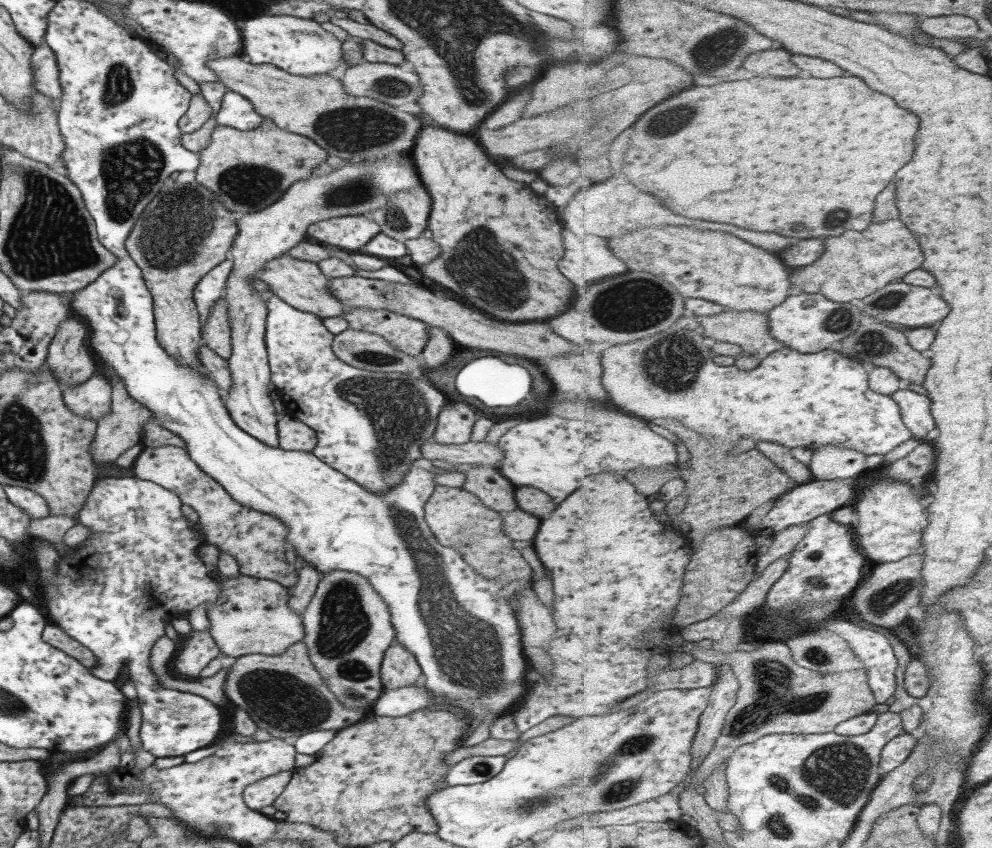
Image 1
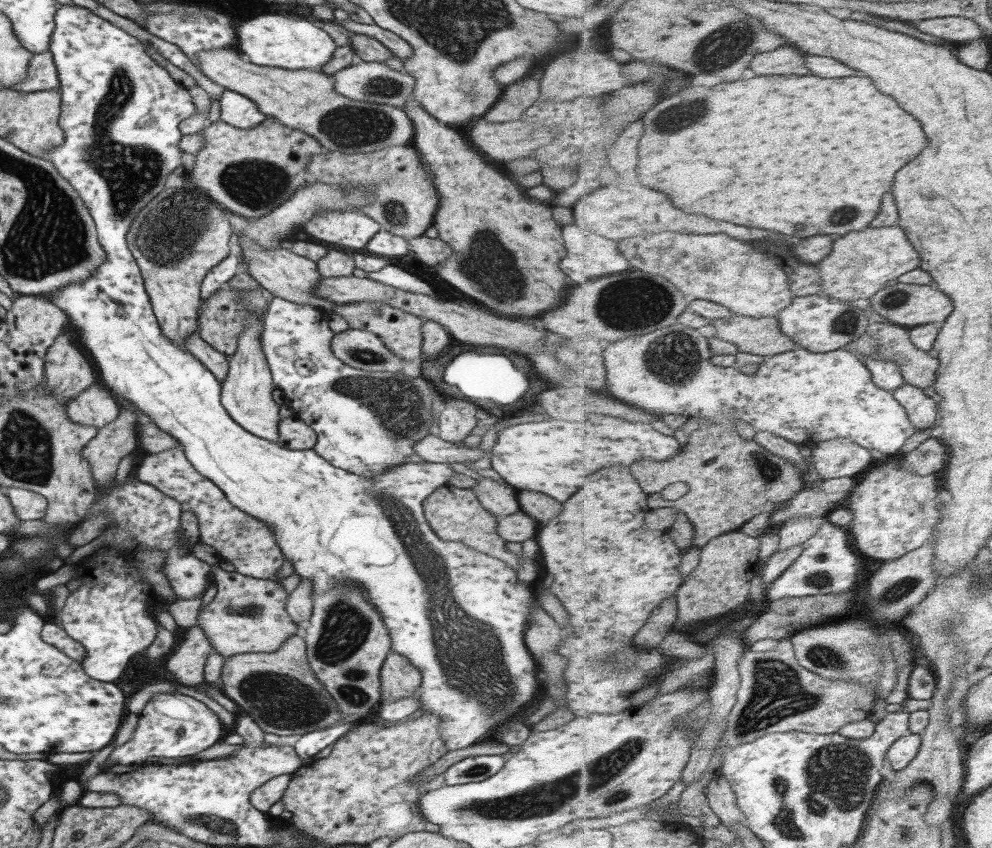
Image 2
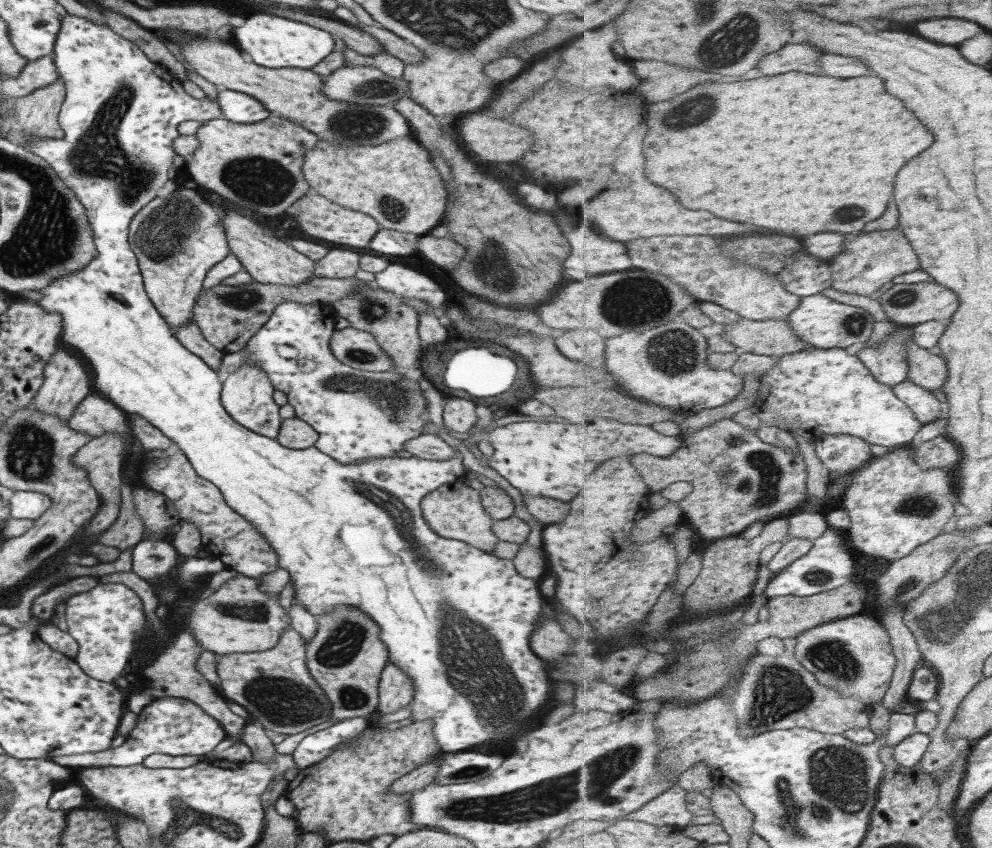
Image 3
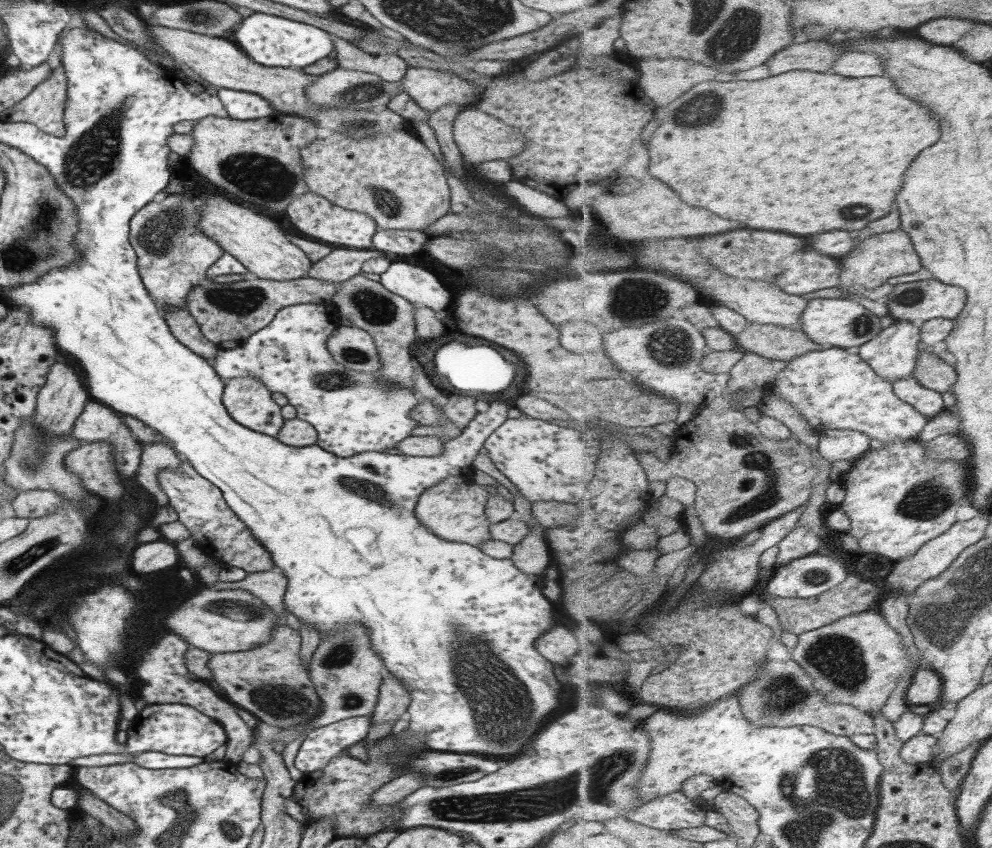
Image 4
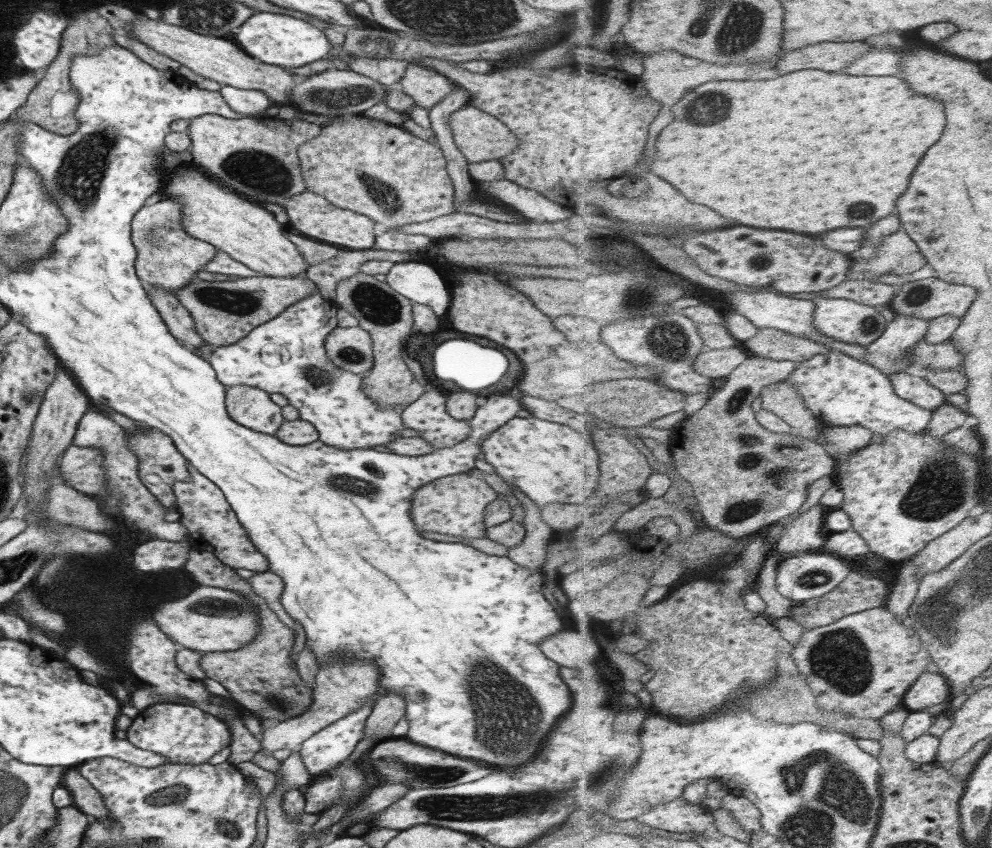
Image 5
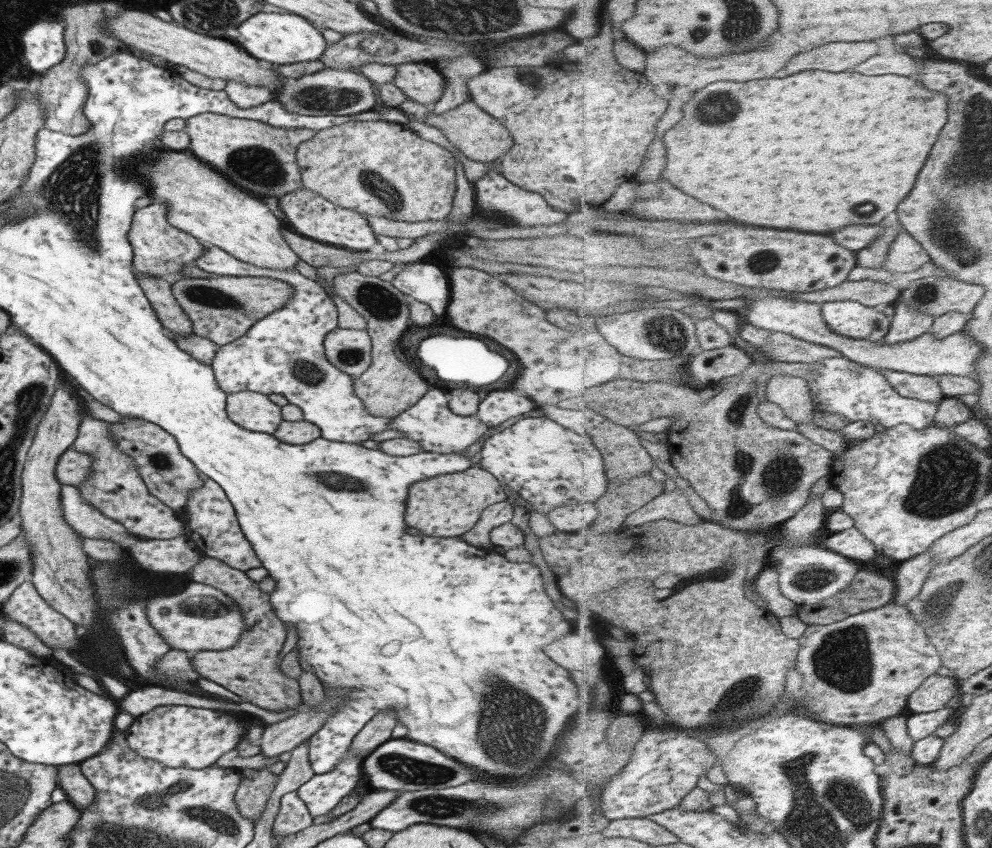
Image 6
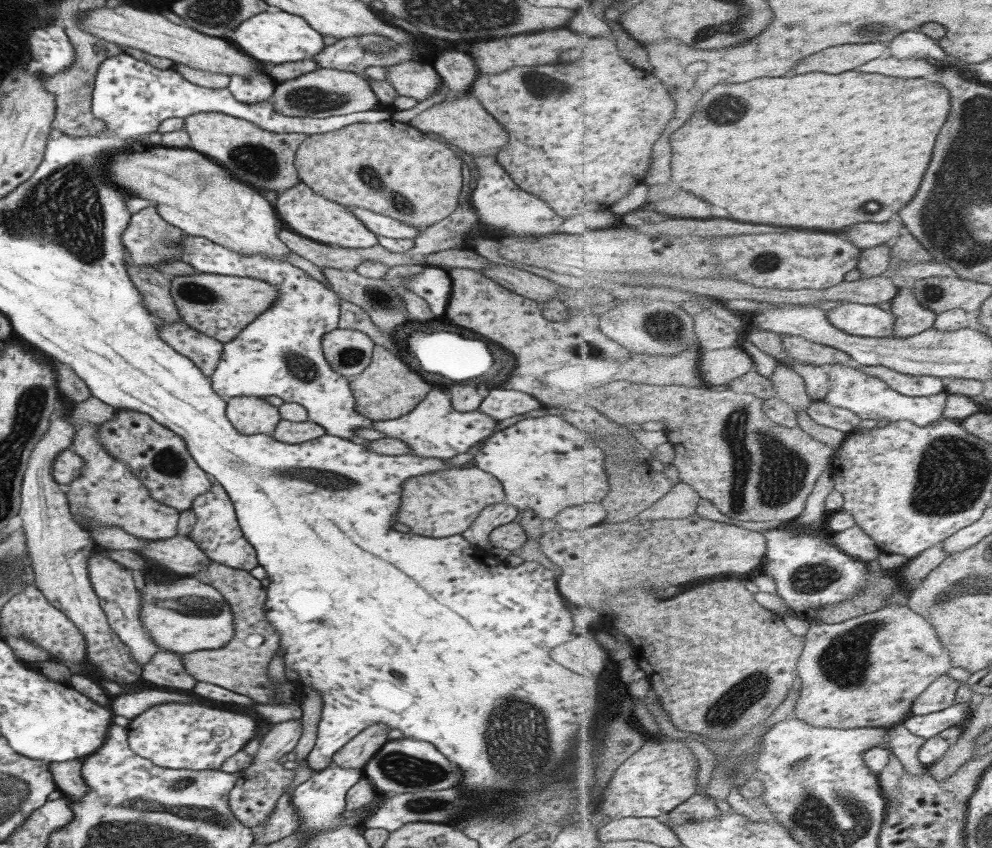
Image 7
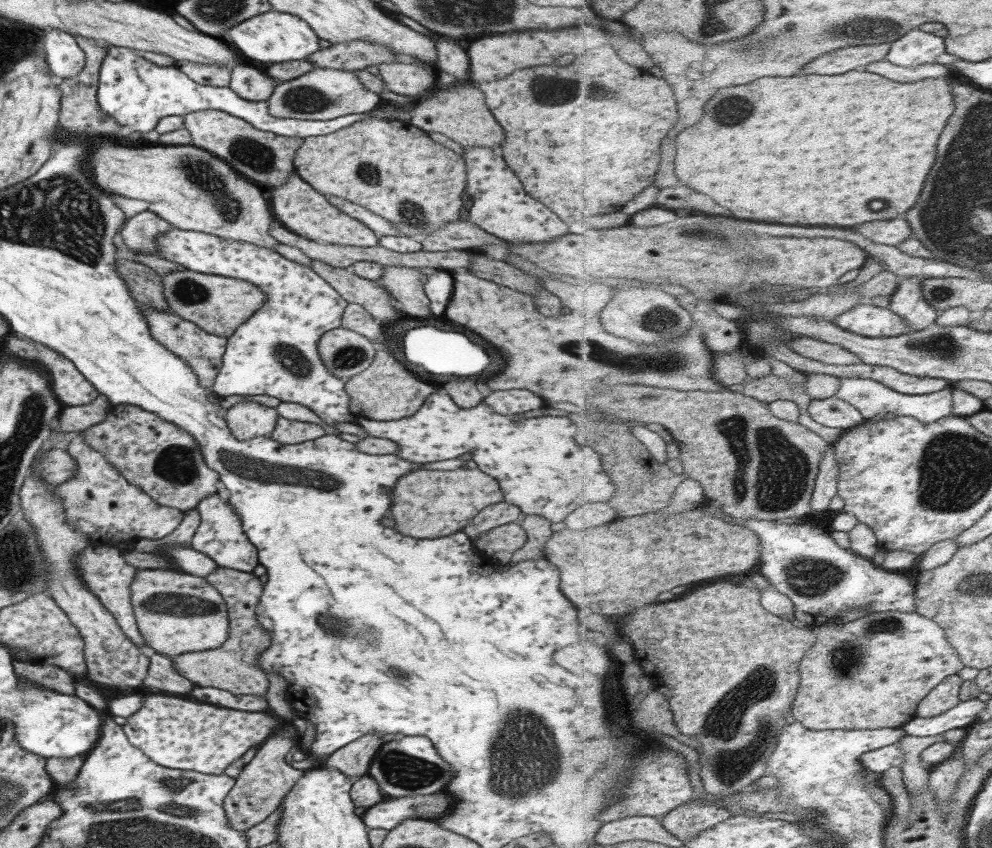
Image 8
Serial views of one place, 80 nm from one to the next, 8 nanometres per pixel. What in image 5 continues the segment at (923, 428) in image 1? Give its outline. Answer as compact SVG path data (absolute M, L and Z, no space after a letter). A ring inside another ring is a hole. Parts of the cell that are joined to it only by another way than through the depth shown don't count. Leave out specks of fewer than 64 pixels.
M907 372L895 373L889 376L894 385L895 392L904 398L910 400L923 408L935 412L943 403L945 403L946 394L939 388L933 387L925 378L912 376Z

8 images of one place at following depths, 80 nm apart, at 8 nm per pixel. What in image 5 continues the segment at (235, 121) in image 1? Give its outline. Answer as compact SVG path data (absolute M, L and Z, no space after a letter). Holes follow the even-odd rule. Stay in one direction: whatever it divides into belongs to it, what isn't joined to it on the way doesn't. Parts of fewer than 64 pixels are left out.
M223 85L219 90L226 105L242 117L259 116L271 101L260 90L243 90Z

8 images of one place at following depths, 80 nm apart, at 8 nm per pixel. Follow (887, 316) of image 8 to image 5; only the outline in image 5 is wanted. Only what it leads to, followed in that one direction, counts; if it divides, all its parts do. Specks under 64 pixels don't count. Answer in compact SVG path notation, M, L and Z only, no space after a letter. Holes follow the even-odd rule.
M817 298L815 300L813 321L818 330L825 336L841 342L862 344L865 346L881 338L884 330L888 327L887 320L883 318L883 314L880 314L879 310L846 298Z

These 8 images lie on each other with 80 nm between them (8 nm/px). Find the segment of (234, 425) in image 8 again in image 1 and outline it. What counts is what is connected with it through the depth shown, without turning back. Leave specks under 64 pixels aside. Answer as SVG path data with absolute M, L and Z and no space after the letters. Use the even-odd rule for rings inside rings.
M386 157L346 163L329 174L312 175L292 182L274 203L263 207L263 210L248 212L236 222L238 231L231 246L231 273L225 281L227 293L223 298L227 304L227 322L230 324L231 351L227 362L233 386L229 392L222 393L222 403L231 420L243 432L264 445L273 448L278 446L276 422L279 417L274 413L273 401L267 392L267 385L271 381L264 345L267 308L257 291L251 288L251 282L257 280L269 260L279 258L297 243L303 242L310 224L333 217L369 216L372 210L385 205L393 193L414 189L416 184L417 174L409 159Z

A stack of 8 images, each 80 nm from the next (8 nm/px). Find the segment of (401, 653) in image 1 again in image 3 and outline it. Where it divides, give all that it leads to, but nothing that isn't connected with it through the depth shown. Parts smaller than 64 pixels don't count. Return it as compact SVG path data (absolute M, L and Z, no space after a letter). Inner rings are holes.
M387 661L378 682L376 713L389 714L408 706L413 696L412 680L394 664Z

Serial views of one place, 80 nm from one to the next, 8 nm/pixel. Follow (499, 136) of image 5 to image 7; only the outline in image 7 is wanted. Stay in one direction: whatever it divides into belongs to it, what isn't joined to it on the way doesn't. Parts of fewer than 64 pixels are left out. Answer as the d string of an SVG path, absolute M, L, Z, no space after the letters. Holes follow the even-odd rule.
M470 90L461 93L456 99L440 101L438 104L425 108L411 118L408 124L422 133L438 134L462 152L473 157L495 154L495 150L499 150L507 142L507 134L503 127L499 126L499 123L481 106L478 98Z

